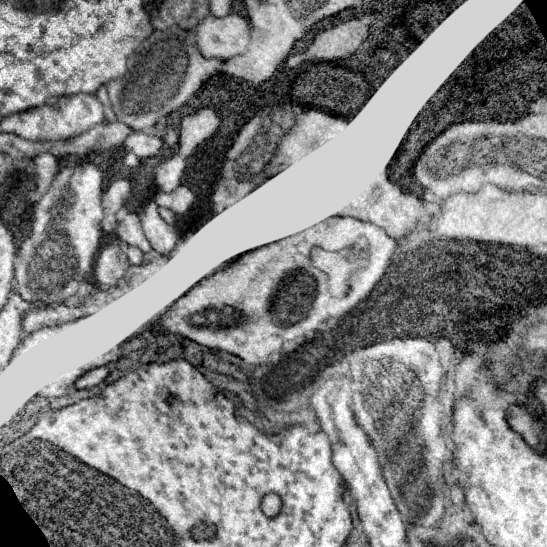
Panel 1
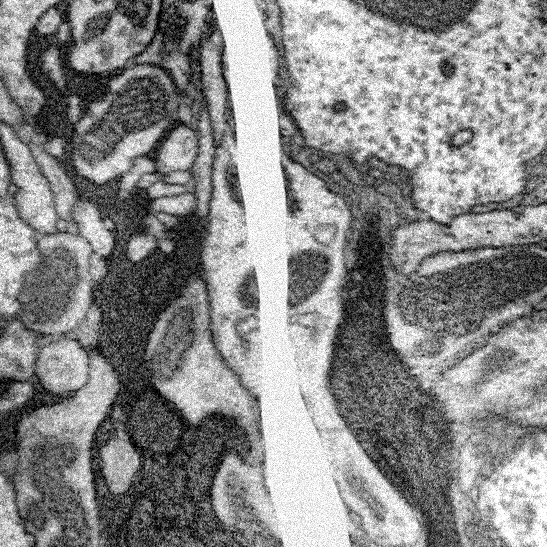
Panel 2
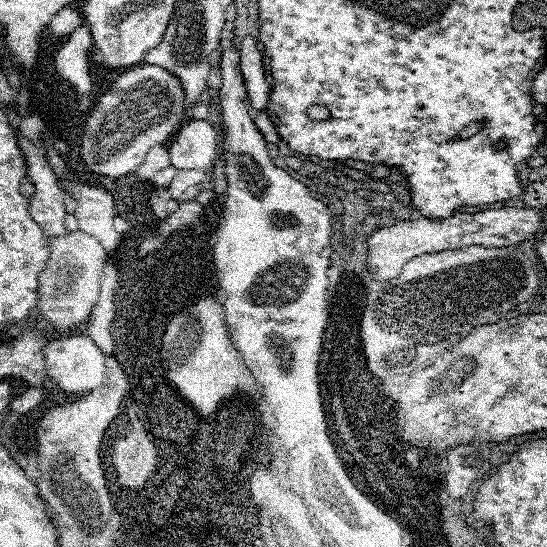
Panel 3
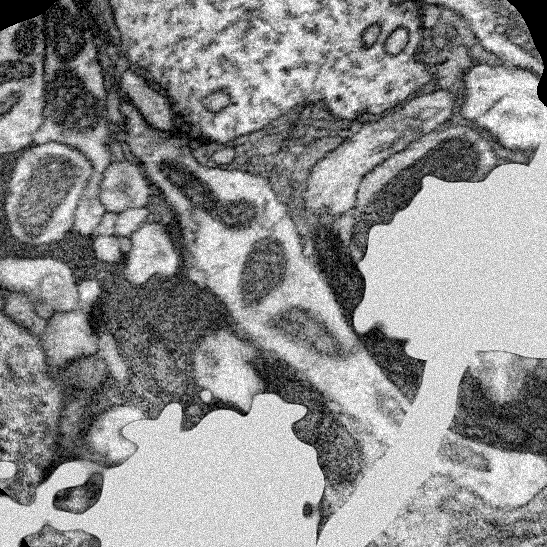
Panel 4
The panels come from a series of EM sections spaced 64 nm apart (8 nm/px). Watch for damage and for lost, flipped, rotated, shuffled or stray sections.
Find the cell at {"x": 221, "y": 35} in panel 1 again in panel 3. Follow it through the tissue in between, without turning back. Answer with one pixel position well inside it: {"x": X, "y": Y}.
{"x": 74, "y": 363}

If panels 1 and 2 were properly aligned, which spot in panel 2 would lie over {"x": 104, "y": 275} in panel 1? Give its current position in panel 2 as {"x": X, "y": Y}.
{"x": 184, "y": 138}

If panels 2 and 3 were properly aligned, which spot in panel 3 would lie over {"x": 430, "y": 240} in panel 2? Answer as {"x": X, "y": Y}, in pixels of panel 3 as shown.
{"x": 417, "y": 243}

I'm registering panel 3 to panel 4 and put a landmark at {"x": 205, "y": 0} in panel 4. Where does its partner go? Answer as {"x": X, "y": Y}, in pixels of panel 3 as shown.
{"x": 357, "y": 20}

